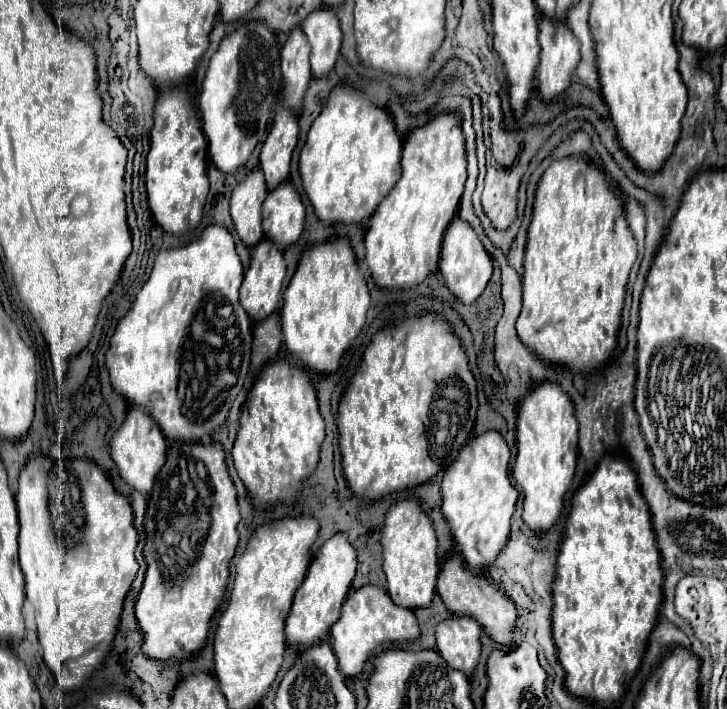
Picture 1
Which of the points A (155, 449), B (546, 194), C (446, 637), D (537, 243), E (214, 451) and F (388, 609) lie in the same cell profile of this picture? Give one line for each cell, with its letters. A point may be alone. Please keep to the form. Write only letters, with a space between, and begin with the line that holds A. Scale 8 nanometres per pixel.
A
B D
C
E
F

